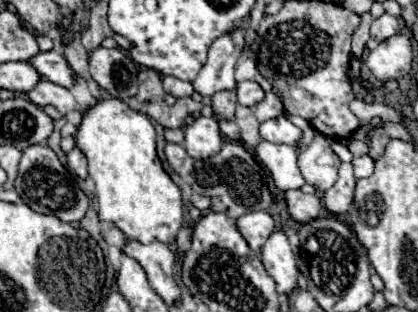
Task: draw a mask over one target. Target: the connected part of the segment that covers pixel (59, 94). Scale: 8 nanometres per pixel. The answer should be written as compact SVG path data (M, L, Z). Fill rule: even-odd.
M48 79L40 81L30 93L28 93L30 101L44 107L44 105L52 105L56 107L62 115L66 115L68 111L82 111L82 107L76 103L74 95L66 89L66 87L60 87Z

